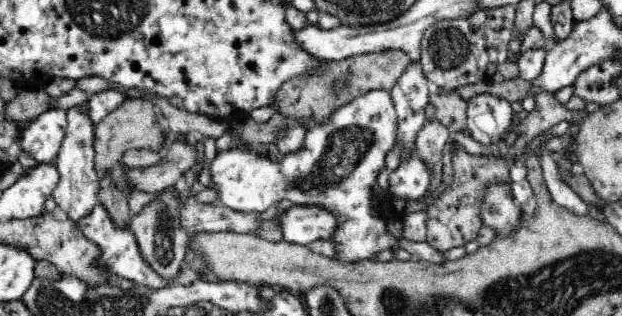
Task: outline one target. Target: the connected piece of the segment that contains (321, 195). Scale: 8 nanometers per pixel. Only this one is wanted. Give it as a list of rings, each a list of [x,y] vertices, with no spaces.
[[[368,91],[368,95],[354,99],[352,103],[348,103],[346,107],[336,111],[328,125],[306,129],[304,147],[300,151],[284,155],[282,161],[276,161],[274,157],[272,159],[256,157],[256,155],[234,151],[234,149],[224,151],[224,153],[216,153],[216,159],[212,161],[212,165],[208,169],[210,187],[214,187],[218,191],[218,201],[214,201],[212,205],[224,205],[224,207],[244,211],[244,213],[246,211],[262,213],[262,211],[270,209],[272,205],[278,205],[284,199],[292,201],[294,205],[300,205],[300,203],[320,205],[320,207],[326,207],[334,215],[340,215],[344,219],[338,233],[330,239],[336,245],[334,257],[342,259],[342,263],[358,263],[358,259],[376,259],[378,253],[398,247],[398,249],[406,249],[408,253],[412,253],[414,259],[442,265],[448,261],[442,251],[432,247],[428,241],[422,241],[422,243],[412,243],[408,239],[398,241],[386,229],[388,223],[382,219],[376,219],[372,215],[370,193],[372,193],[372,187],[378,185],[378,173],[386,167],[386,157],[390,155],[390,151],[394,149],[396,143],[398,143],[398,113],[396,113],[396,103],[392,99],[392,93],[390,91]]]

